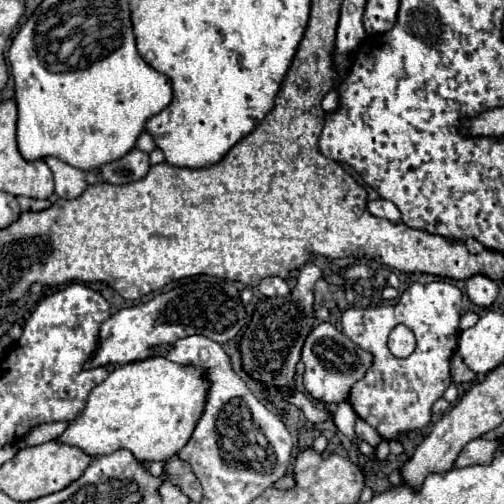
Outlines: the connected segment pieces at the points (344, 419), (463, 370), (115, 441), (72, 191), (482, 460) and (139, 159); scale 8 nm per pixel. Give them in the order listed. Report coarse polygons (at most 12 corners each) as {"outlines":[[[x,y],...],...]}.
{"outlines":[[[347,400],[337,404],[333,422],[355,444],[361,440],[355,436],[355,420]],[[459,354],[451,358],[455,384],[475,380],[475,372],[465,366]],[[163,356],[123,364],[57,440],[165,462],[211,382]],[[45,158],[55,174],[55,194],[73,200],[85,192],[83,170]],[[471,440],[453,466],[489,464],[499,440]],[[133,148],[103,164],[109,184],[129,184],[149,172],[149,154]]]}

